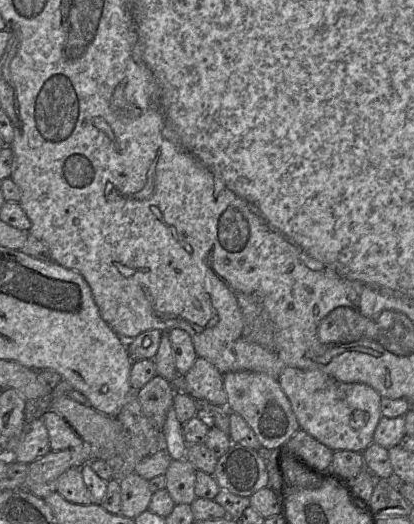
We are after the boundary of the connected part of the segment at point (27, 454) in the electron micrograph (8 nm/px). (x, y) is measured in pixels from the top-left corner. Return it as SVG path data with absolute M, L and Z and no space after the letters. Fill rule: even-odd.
M41 418L25 422L16 450L16 462L30 464L50 451L48 431Z

